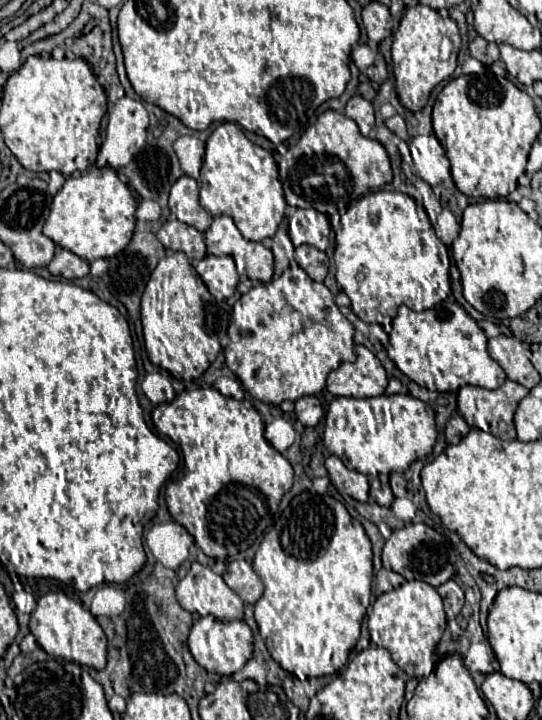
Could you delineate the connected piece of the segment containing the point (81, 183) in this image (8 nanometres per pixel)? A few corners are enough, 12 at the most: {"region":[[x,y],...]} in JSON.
{"region":[[91,165],[53,197],[43,233],[89,263],[131,241],[137,201]]}

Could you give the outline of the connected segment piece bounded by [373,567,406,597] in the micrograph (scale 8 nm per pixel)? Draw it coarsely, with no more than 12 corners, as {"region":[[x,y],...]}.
{"region":[[384,567],[376,573],[376,597],[406,582],[400,574]]}

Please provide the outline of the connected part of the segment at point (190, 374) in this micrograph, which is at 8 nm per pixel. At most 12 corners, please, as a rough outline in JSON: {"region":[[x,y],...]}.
{"region":[[185,253],[163,257],[141,299],[147,355],[199,379],[227,313]]}

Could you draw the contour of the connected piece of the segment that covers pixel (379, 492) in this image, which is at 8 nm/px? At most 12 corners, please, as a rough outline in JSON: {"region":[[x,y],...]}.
{"region":[[371,481],[369,495],[381,507],[391,507],[393,493],[389,484]]}

